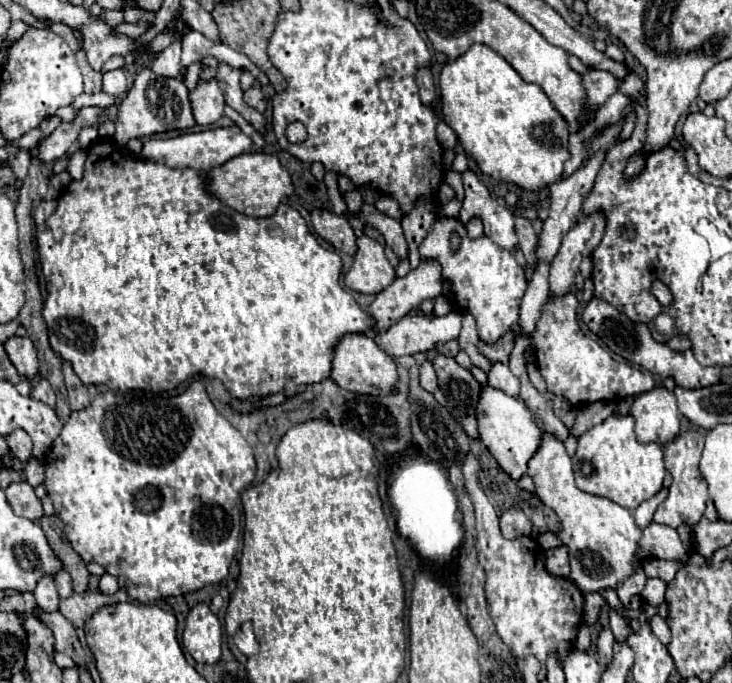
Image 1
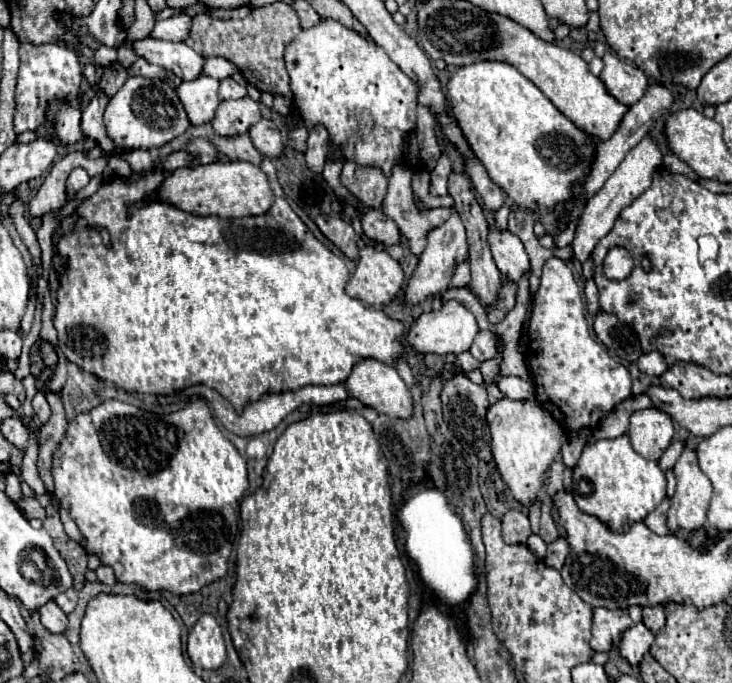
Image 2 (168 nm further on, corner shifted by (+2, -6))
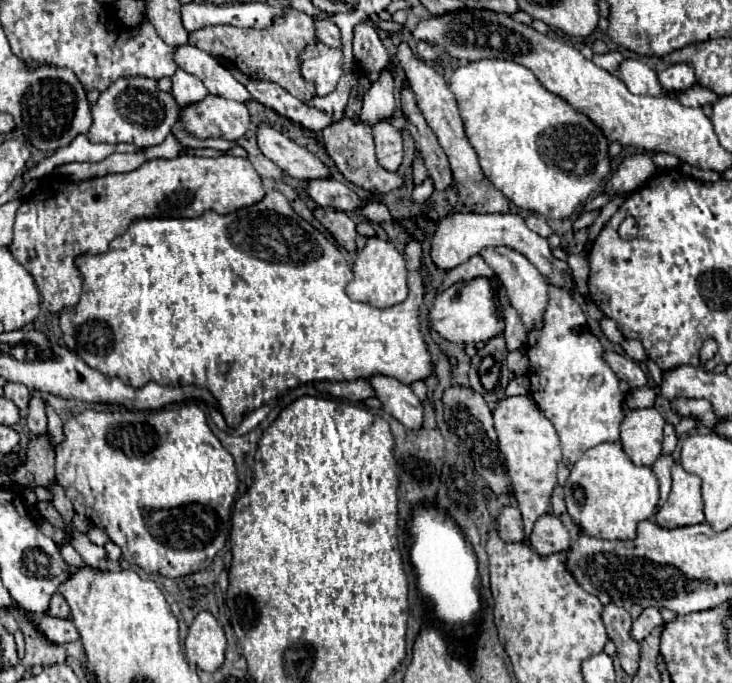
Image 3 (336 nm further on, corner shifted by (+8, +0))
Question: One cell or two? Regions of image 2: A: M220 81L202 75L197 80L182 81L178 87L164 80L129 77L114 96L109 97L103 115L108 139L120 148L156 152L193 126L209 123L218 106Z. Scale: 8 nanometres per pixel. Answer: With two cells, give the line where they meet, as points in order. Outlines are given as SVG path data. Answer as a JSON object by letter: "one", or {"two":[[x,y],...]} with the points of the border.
{"A":{"two":[[175,87],[176,95],[191,124]]}}

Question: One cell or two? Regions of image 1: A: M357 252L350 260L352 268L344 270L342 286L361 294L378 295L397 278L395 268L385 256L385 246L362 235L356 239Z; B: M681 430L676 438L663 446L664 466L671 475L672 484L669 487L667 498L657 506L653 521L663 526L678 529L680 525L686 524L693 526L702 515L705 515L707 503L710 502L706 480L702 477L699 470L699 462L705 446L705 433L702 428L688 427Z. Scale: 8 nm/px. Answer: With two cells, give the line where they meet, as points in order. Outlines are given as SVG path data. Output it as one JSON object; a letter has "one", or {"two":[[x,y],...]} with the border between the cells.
{"A":"one","B":"one"}

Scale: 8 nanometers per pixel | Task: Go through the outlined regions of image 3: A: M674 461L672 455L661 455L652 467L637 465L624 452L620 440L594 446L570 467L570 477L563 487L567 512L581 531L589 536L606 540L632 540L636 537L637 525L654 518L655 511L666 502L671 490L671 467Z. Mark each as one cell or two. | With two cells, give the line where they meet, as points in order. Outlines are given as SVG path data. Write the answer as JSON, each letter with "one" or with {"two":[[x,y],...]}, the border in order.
{"A":{"two":[[651,467],[658,481],[656,509]]}}

